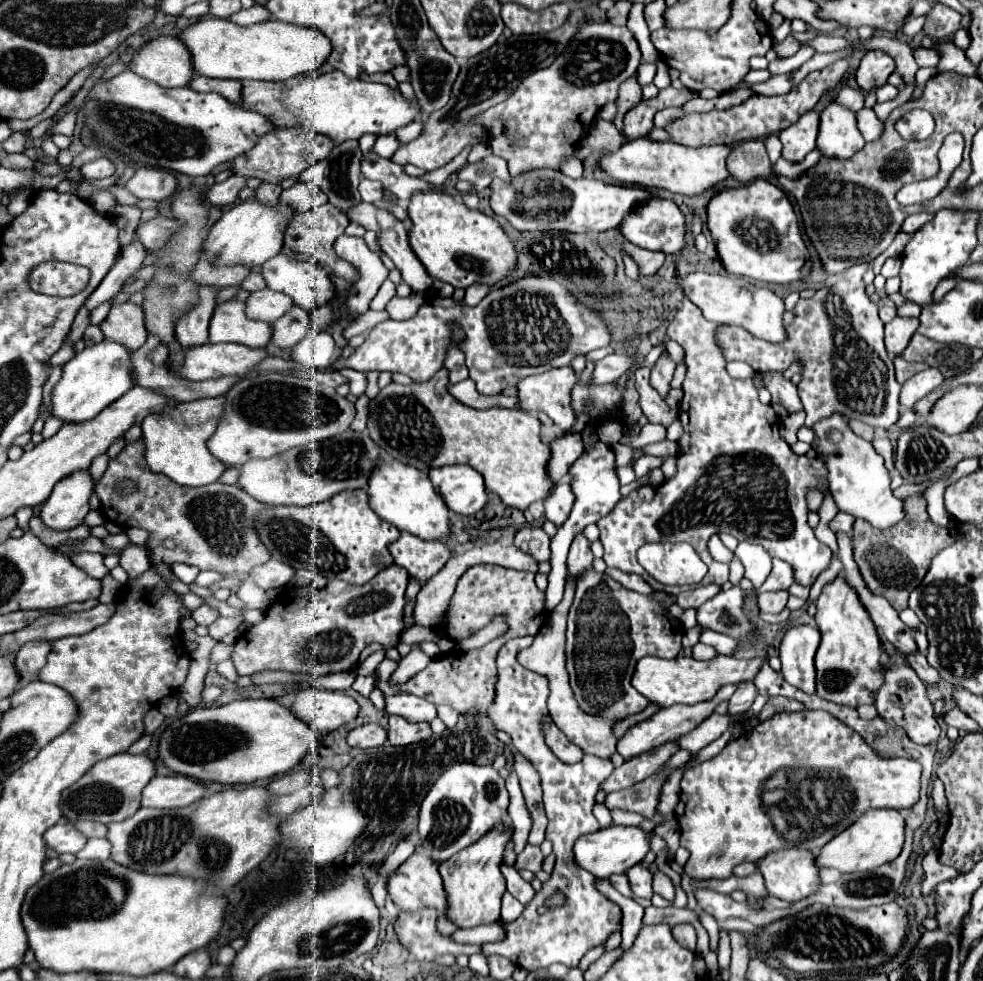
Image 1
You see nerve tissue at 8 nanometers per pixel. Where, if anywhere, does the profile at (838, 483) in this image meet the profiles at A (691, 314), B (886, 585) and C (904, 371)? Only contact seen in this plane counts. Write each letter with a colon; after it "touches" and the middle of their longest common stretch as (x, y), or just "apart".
A: touches (825, 468)
B: touches (888, 527)
C: apart

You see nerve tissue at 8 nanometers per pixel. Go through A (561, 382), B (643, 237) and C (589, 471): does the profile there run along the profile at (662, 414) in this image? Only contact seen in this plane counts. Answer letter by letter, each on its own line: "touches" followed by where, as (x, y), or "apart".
A: apart
B: apart
C: apart

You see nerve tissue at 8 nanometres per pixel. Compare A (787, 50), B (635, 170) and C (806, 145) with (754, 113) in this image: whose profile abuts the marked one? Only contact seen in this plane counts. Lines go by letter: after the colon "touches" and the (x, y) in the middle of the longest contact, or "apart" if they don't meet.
A: apart
B: touches (700, 145)
C: touches (795, 121)

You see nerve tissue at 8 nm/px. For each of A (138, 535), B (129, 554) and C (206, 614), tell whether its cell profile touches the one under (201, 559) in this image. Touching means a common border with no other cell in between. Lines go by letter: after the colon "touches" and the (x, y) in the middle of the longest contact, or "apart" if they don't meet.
A: touches (143, 529)
B: touches (148, 553)
C: apart

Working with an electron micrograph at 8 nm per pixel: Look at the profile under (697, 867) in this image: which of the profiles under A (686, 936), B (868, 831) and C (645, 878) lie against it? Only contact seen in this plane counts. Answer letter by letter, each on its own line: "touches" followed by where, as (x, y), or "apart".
A: apart
B: touches (855, 822)
C: apart

